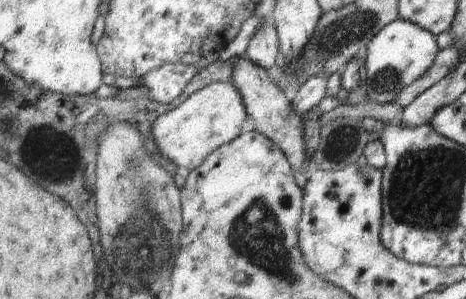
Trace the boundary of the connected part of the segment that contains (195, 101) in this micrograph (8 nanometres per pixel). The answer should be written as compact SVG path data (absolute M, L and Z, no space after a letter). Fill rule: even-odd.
M216 82L196 91L184 103L160 115L150 130L160 153L178 167L191 172L200 167L211 153L242 135L248 114L238 86L232 82Z

